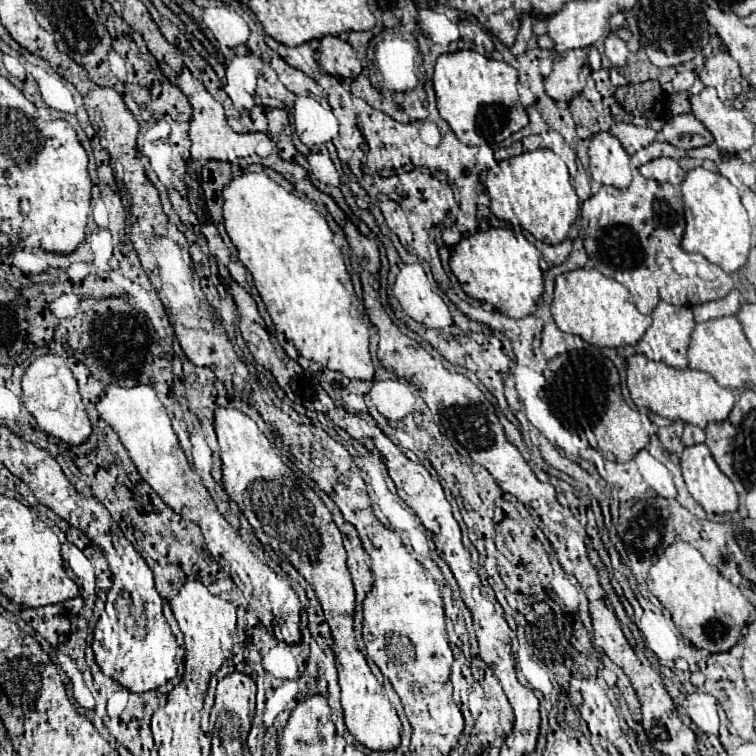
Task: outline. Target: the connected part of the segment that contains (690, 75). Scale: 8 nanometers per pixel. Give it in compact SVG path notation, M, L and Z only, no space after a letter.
M680 71L672 79L672 87L674 87L674 91L686 91L686 89L692 87L694 79L696 79L694 71Z

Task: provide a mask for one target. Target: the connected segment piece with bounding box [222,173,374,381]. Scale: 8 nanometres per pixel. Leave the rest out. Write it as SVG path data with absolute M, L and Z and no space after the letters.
M246 173L232 179L222 189L224 205L222 217L228 237L238 249L238 259L252 273L254 285L280 333L286 335L304 359L322 363L324 367L338 371L350 379L374 377L374 365L368 351L368 327L358 315L360 301L354 295L350 275L344 265L342 251L332 241L332 229L326 219L314 209L308 199L300 199L294 193L282 189L264 173Z

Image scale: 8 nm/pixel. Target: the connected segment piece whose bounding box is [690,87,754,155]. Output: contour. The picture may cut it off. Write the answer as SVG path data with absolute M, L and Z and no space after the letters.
M704 87L700 95L690 97L692 113L712 133L716 145L728 153L740 153L754 145L754 125L734 107L724 107L714 87Z

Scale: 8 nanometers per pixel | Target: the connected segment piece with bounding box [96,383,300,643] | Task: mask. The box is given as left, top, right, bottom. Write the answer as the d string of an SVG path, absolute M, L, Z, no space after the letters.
M110 383L110 387L104 389L104 397L96 403L98 413L102 415L102 419L118 433L122 445L126 447L126 451L130 453L130 459L134 461L138 473L142 475L142 479L160 495L160 499L174 509L178 515L182 515L188 521L194 521L206 539L206 547L212 553L212 557L222 565L222 569L232 577L232 581L242 589L242 593L248 597L250 607L256 611L258 619L262 621L262 625L274 633L276 639L282 639L286 643L298 643L300 641L300 601L298 595L294 593L290 581L286 577L276 575L266 563L262 563L250 549L248 545L242 541L240 533L236 529L232 529L232 525L218 513L216 503L212 501L208 489L202 485L202 479L194 473L194 469L190 467L182 447L178 445L178 437L172 431L170 425L170 417L166 415L164 405L160 403L160 399L156 397L156 391L150 385L138 385L138 387L118 387L114 383Z

